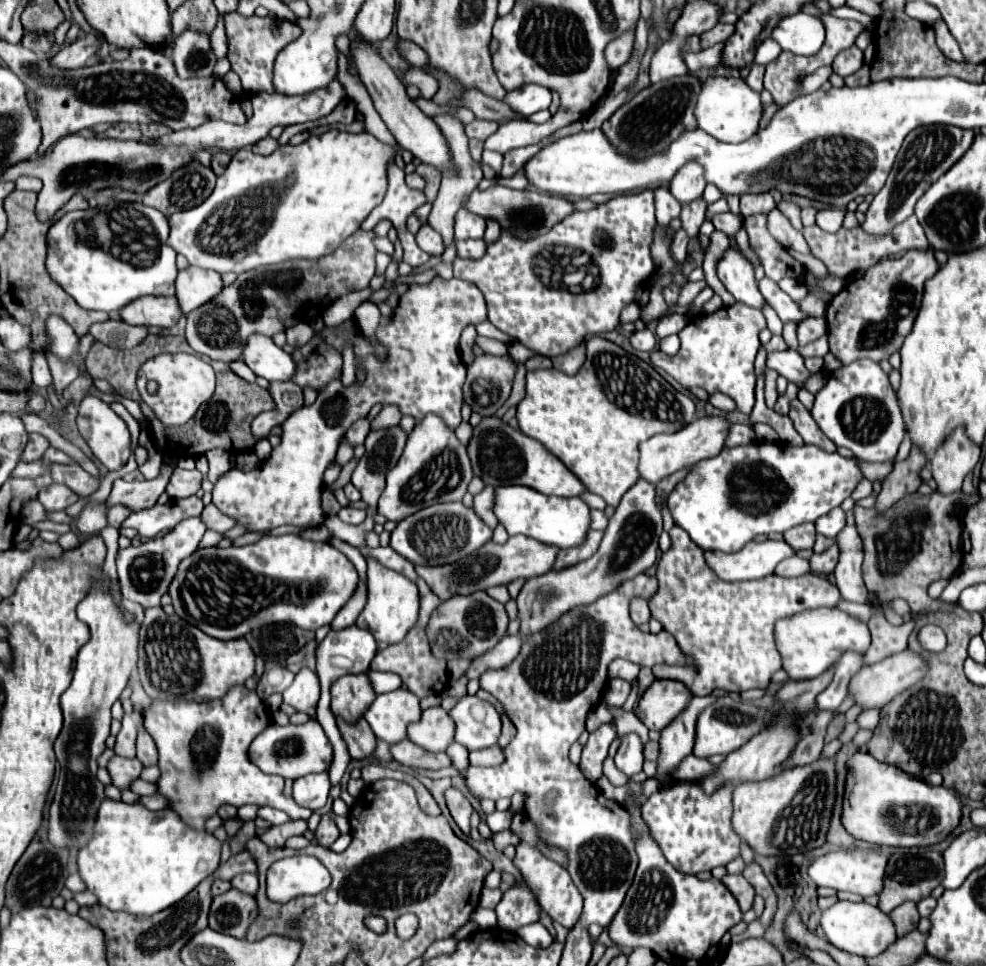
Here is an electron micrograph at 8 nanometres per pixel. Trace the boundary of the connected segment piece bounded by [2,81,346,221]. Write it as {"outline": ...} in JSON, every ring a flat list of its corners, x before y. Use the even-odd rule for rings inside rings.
{"outline":[[332,81,328,87,316,89,312,93,286,97,278,93,258,93,254,95,254,115,246,125,234,125,224,121,206,121,196,129,172,131,158,137,154,143,144,141,118,141,118,139,86,139,82,135,68,135,60,139,52,151,32,157,28,161,8,167,2,179,18,179,20,175,34,175,44,181,46,189,46,215,44,221,52,219,58,209,62,209,68,199,76,193,84,193,86,199,94,199,94,193,102,189,126,189,144,195,148,189,166,181,176,169,196,161,196,151,216,149,216,151,240,151,242,147,254,145,268,135,276,125,294,125,316,121,334,111,334,107,346,97,342,85]]}

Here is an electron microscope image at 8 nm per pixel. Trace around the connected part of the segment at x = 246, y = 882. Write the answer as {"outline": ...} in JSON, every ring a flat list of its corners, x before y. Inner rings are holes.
{"outline":[[242,873,242,875,236,875,232,879,232,887,242,891,242,893,248,893,248,895,256,895,258,891,258,877,252,875,252,873]]}

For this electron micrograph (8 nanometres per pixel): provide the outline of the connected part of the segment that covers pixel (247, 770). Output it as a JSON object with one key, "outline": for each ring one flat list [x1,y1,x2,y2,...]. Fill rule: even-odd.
{"outline":[[236,685,228,691,228,695,224,695,218,701,202,701,202,703,192,703,192,701,154,701,150,711,144,715,144,727,146,731,152,735,158,753,160,753,160,793,166,795,172,805,170,809,174,809,186,825,194,827,194,829,204,829,204,821,206,817,214,815,218,811,220,805,228,803,234,807,242,807,242,805,250,805,250,803,258,803,258,805,270,805,288,813,288,817,292,820,308,820,313,811,310,809,302,809,300,805,294,803,292,797,284,797,282,789,284,789,284,779,280,775,266,775,262,773,250,759,248,759,248,747,250,741,266,729,266,725,272,723,272,715,268,711,268,707,264,707,264,701,256,695,256,691,246,689,244,685]]}

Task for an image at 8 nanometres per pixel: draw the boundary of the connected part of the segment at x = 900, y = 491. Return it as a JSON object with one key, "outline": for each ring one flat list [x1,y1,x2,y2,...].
{"outline":[[912,445,908,459,896,461,894,471,884,479,882,491,876,501,876,511,884,513,888,507,892,507,898,499,902,499,908,493,914,493,922,479,920,479,920,469,928,463,924,453,920,451,918,445]]}

